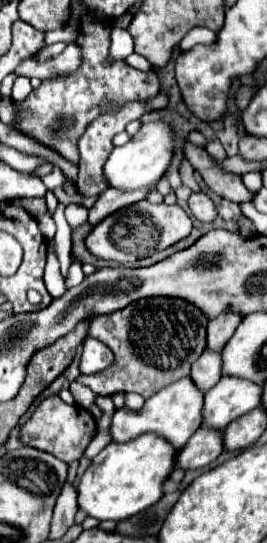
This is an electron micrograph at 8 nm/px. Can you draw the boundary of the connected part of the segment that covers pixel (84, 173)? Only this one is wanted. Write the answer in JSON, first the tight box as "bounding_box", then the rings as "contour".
{"bounding_box":[77,93,167,197],"contour":[[[159,93],[159,95],[157,95],[155,99],[151,99],[149,103],[129,103],[129,105],[125,105],[119,113],[105,113],[105,115],[97,117],[97,119],[85,129],[85,133],[83,133],[81,139],[79,139],[79,153],[81,153],[81,157],[79,157],[79,177],[77,177],[77,189],[79,189],[85,197],[95,197],[95,195],[99,195],[103,189],[107,189],[107,181],[105,181],[105,177],[103,177],[103,165],[105,165],[105,161],[107,161],[107,157],[109,157],[111,149],[113,149],[111,139],[113,139],[117,133],[125,131],[127,123],[139,119],[139,117],[141,117],[143,113],[147,113],[147,111],[165,109],[165,105],[167,105],[167,95],[165,95],[165,93]]]}

